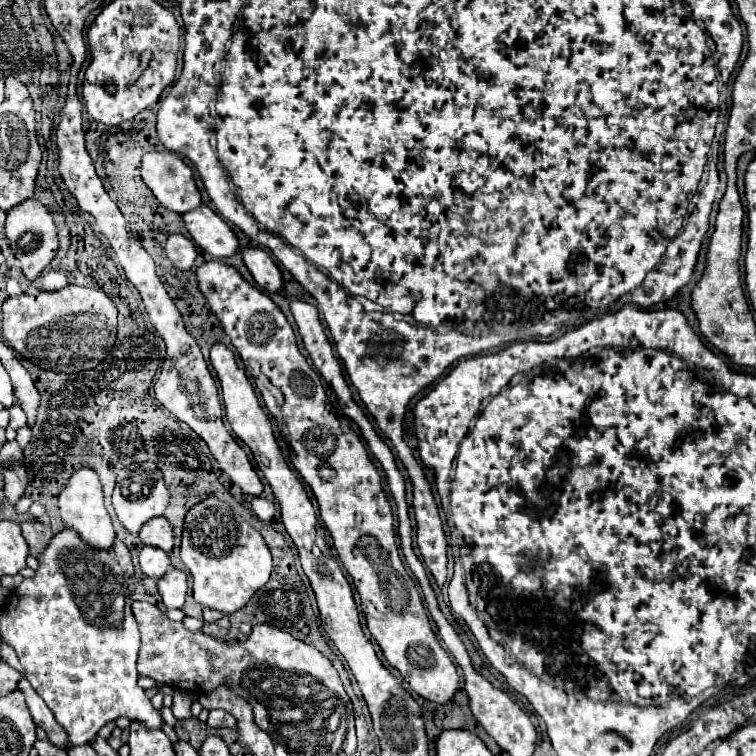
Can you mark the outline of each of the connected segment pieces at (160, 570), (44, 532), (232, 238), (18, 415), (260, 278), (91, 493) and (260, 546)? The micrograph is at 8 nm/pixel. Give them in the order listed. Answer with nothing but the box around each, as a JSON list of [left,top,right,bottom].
[[140,546,170,578],[20,522,54,558],[182,204,240,258],[8,406,26,430],[244,248,284,292],[58,468,114,552],[180,496,272,614]]

